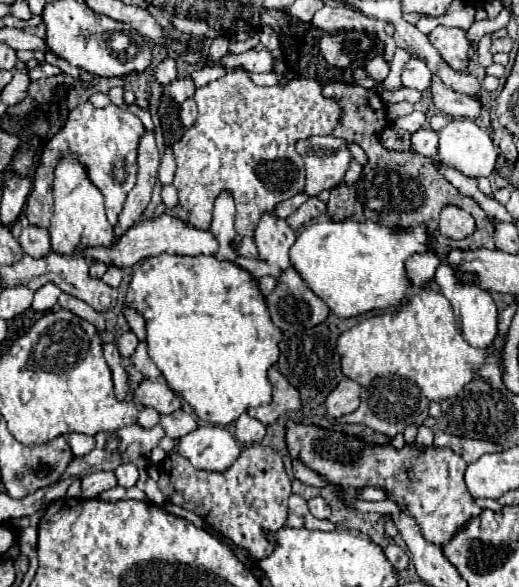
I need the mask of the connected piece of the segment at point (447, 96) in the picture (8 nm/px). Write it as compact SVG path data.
M433 76L431 80L433 104L439 112L449 114L453 118L477 118L481 110L481 102L477 98L469 98L467 94L457 94L443 86L443 82Z

